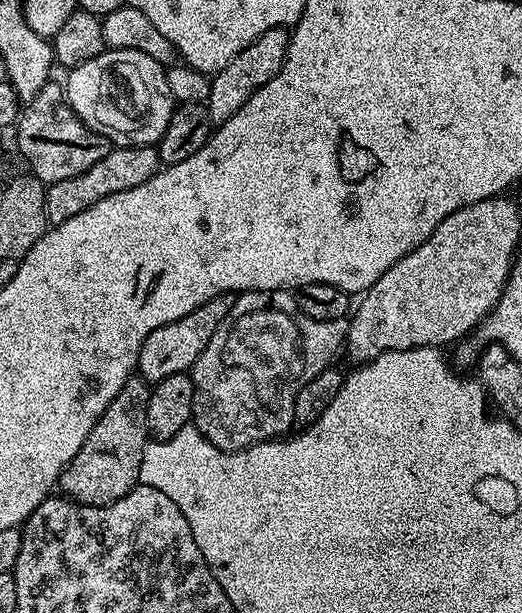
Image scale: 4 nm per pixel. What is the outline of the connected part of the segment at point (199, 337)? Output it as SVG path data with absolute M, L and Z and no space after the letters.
M231 294L218 296L205 302L205 306L197 306L197 310L185 314L185 318L177 318L177 322L153 330L139 351L138 375L148 382L158 382L169 378L169 374L190 373L205 346L209 346L209 338L217 334L217 326L225 322L225 314L229 314L234 301L235 296Z

